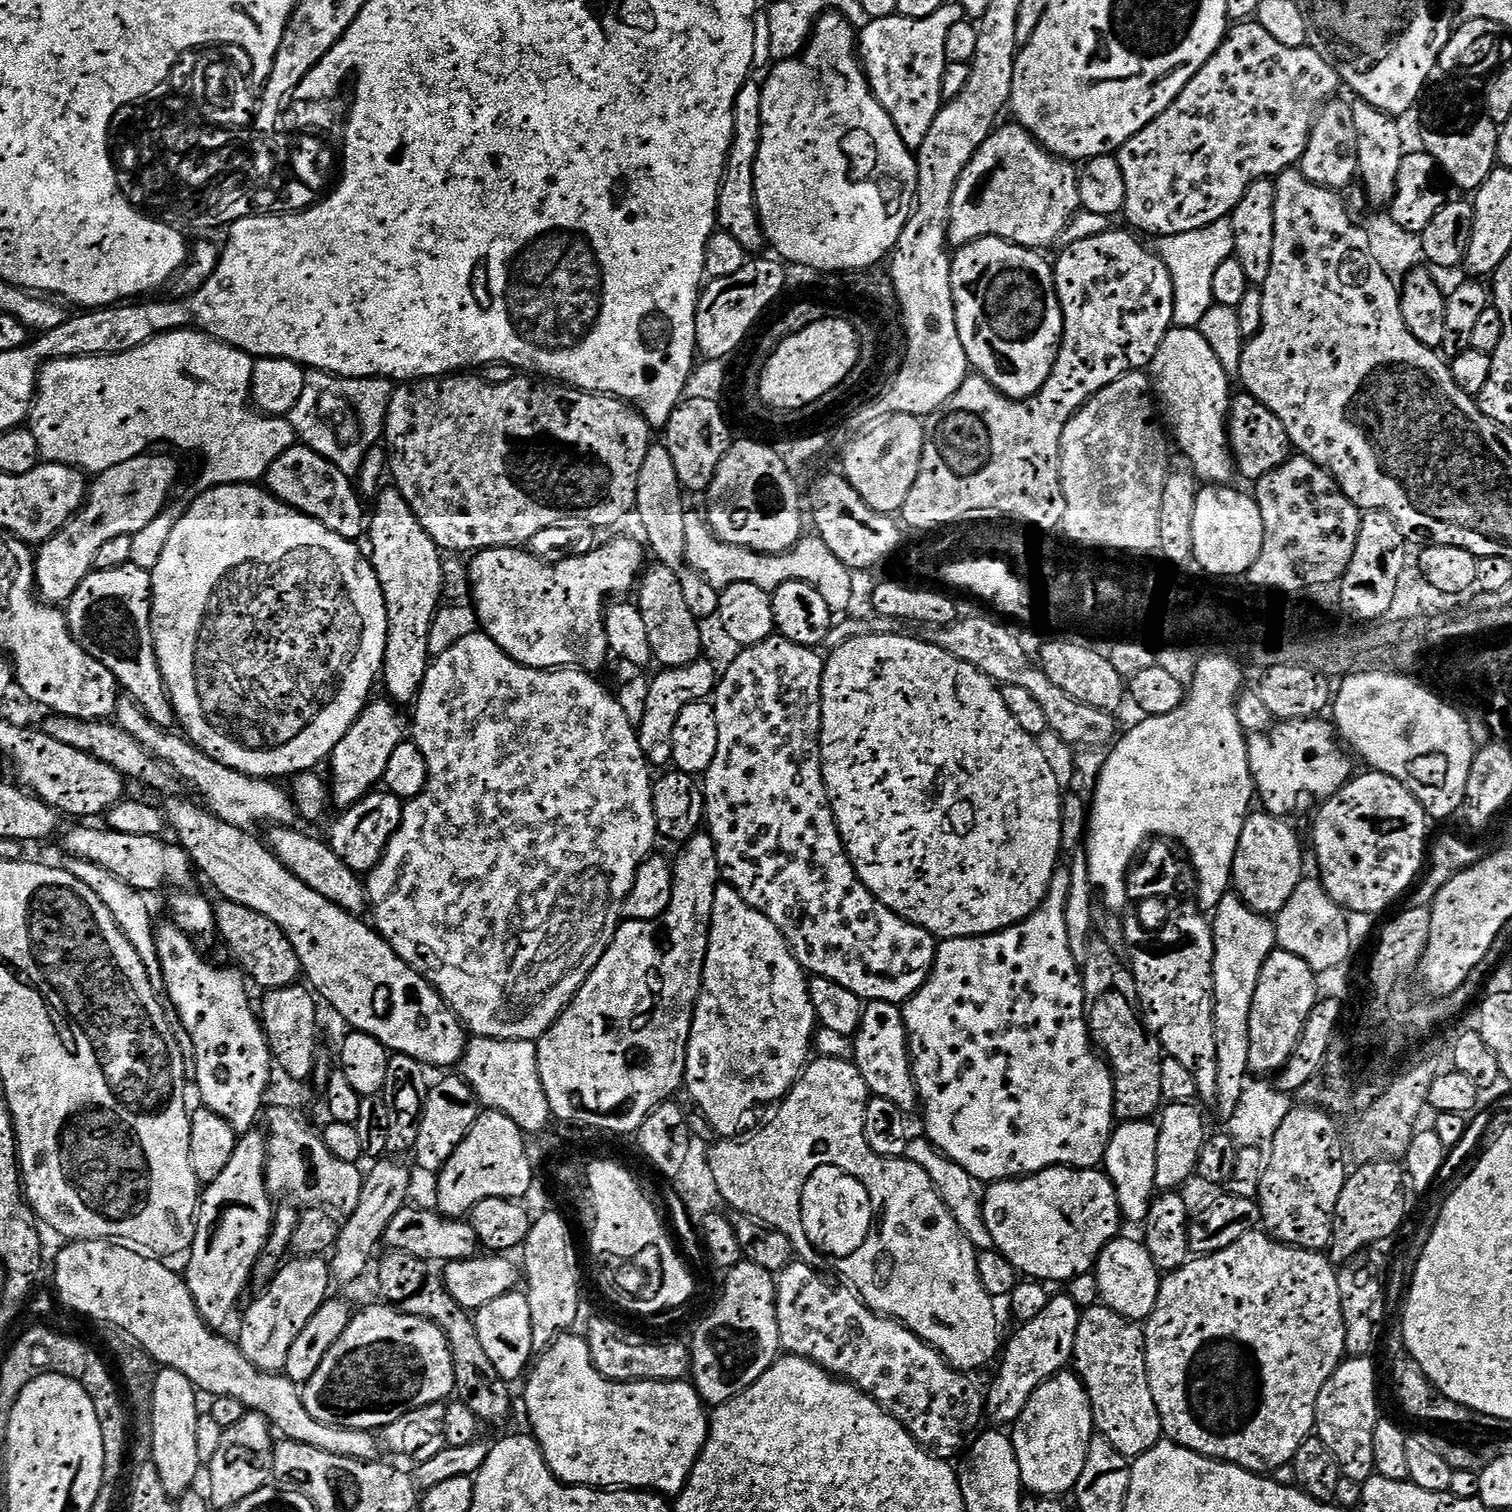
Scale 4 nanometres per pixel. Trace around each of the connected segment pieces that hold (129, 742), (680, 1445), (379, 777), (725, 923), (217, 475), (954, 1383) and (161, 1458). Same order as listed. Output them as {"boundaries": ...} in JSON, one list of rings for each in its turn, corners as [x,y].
{"boundaries":[[[[55,714],[47,718],[49,720],[42,724],[42,730],[50,738],[64,742],[76,750],[88,752],[102,763],[108,763],[129,781],[141,780],[146,787],[153,788],[156,792],[168,792],[175,784],[178,784],[177,777],[173,775],[168,765],[163,760],[156,759],[141,744],[134,742],[134,738],[130,738],[130,734],[123,732],[119,724],[103,720],[79,720]]],[[[560,1334],[539,1355],[539,1358],[531,1365],[530,1373],[526,1381],[528,1385],[524,1388],[524,1408],[528,1411],[528,1420],[532,1423],[531,1435],[536,1437],[540,1448],[544,1452],[546,1462],[550,1470],[555,1474],[557,1480],[569,1486],[581,1488],[594,1488],[597,1490],[647,1490],[655,1492],[665,1498],[675,1498],[680,1491],[688,1485],[690,1474],[698,1462],[704,1443],[708,1440],[708,1429],[710,1427],[710,1416],[706,1411],[706,1405],[696,1392],[695,1384],[687,1379],[683,1380],[639,1380],[638,1382],[618,1382],[607,1380],[590,1358],[590,1346],[583,1335]]],[[[385,700],[386,702],[376,702],[373,701],[372,703],[369,703],[363,712],[362,715],[360,715],[359,719],[355,721],[350,731],[347,732],[346,735],[343,736],[342,742],[338,744],[338,746],[335,747],[333,750],[331,757],[330,757],[330,765],[332,764],[332,780],[330,776],[330,782],[332,785],[332,800],[333,803],[336,805],[336,803],[341,807],[342,810],[348,810],[352,807],[355,807],[356,803],[358,803],[360,800],[361,802],[372,792],[370,791],[376,784],[377,786],[383,781],[384,774],[386,772],[386,768],[389,765],[390,758],[393,757],[394,750],[397,749],[397,746],[403,743],[403,740],[406,736],[406,720],[403,720],[403,718],[400,716],[400,711],[397,708],[397,705],[395,703],[392,703],[391,701]]],[[[721,883],[714,896],[704,983],[696,1001],[696,1015],[692,1018],[684,1074],[686,1089],[696,1099],[695,1107],[721,1137],[735,1137],[735,1132],[747,1122],[755,1108],[783,1101],[808,1067],[813,1055],[812,1035],[818,1031],[815,1008],[808,992],[809,981],[778,926],[750,907],[731,884]]],[[[173,330],[161,332],[152,340],[147,340],[142,346],[138,346],[129,352],[123,352],[117,356],[69,356],[63,360],[49,360],[43,365],[38,381],[38,397],[34,408],[34,419],[30,424],[30,431],[40,447],[40,455],[45,461],[54,464],[67,464],[85,474],[99,474],[110,470],[124,462],[130,462],[135,456],[145,455],[151,444],[160,444],[165,440],[176,448],[185,448],[188,452],[204,451],[208,455],[208,465],[204,468],[204,488],[211,490],[221,488],[224,484],[250,484],[263,481],[268,467],[286,450],[290,450],[297,443],[296,431],[291,423],[284,418],[268,418],[264,424],[264,448],[240,448],[244,436],[252,432],[252,416],[254,408],[250,403],[252,395],[252,370],[253,357],[245,352],[239,352],[237,348],[231,348],[220,340],[214,339],[199,330]]],[[[793,1262],[776,1276],[776,1313],[781,1349],[787,1355],[812,1360],[819,1368],[825,1368],[833,1376],[860,1388],[867,1396],[873,1396],[920,1443],[921,1448],[932,1453],[937,1460],[955,1461],[955,1456],[969,1447],[981,1427],[980,1419],[984,1414],[986,1416],[985,1389],[980,1389],[971,1375],[953,1368],[938,1349],[930,1347],[908,1328],[888,1316],[871,1312],[855,1288],[823,1271],[815,1272],[804,1263],[808,1262]]],[[[161,1367],[156,1374],[152,1391],[152,1459],[161,1476],[161,1482],[172,1498],[189,1491],[202,1470],[198,1454],[198,1422],[201,1416],[196,1405],[197,1389],[185,1374]]]]}

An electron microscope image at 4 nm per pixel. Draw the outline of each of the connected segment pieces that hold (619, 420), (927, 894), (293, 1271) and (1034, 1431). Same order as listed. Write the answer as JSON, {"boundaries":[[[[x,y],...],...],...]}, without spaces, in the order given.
{"boundaries":[[[[453,374],[430,380],[404,382],[393,391],[388,403],[388,417],[384,423],[384,436],[392,443],[390,447],[390,480],[402,498],[410,506],[426,530],[426,534],[441,550],[453,548],[456,554],[475,554],[486,548],[515,548],[527,545],[542,530],[559,528],[569,524],[591,524],[601,529],[616,524],[627,512],[636,507],[638,472],[642,462],[646,462],[650,447],[650,429],[643,415],[631,403],[618,400],[614,396],[602,396],[594,392],[582,392],[571,386],[561,386],[556,382],[536,382],[532,385],[528,378],[508,379],[505,384],[489,383],[476,374]]],[[[853,635],[842,645],[833,647],[832,657],[827,657],[822,686],[818,690],[822,706],[820,723],[820,756],[824,759],[824,781],[828,787],[828,799],[832,801],[832,813],[836,815],[836,827],[844,839],[844,847],[860,881],[894,914],[924,928],[937,938],[958,940],[967,936],[993,936],[1029,916],[1039,912],[1048,897],[1048,888],[1062,853],[1062,789],[1054,778],[1050,766],[1040,749],[1040,741],[1026,734],[1018,726],[1018,718],[1010,714],[1001,685],[982,674],[974,666],[946,654],[938,646],[926,643],[915,635],[886,636]]],[[[323,1257],[294,1258],[276,1276],[270,1292],[256,1301],[246,1316],[238,1345],[246,1358],[264,1372],[283,1371],[290,1348],[313,1320],[314,1314],[327,1303],[332,1283],[329,1261]]],[[[1064,1370],[1046,1381],[1030,1397],[1014,1429],[1011,1438],[1018,1454],[1021,1485],[1036,1498],[1060,1498],[1063,1492],[1071,1493],[1086,1466],[1094,1439],[1092,1403],[1080,1377]]]]}

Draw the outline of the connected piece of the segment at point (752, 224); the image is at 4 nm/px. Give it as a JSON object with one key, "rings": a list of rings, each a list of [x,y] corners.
{"rings":[[[754,80],[744,84],[736,99],[735,138],[732,140],[731,154],[725,168],[724,182],[720,189],[717,219],[721,227],[741,244],[747,252],[765,247],[766,241],[756,209],[756,187],[753,184],[757,150],[760,148],[761,132],[761,90],[762,86]]]}

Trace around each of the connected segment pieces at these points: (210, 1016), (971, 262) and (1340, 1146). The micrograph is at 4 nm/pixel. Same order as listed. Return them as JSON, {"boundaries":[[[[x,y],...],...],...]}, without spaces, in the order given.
{"boundaries":[[[[167,923],[155,929],[157,956],[161,960],[167,999],[172,999],[196,1047],[200,1073],[197,1076],[195,1073],[194,1084],[200,1087],[199,1103],[224,1117],[237,1134],[251,1132],[257,1127],[256,1119],[272,1080],[274,1057],[261,1017],[257,1009],[256,1012],[252,1009],[245,977],[235,967],[211,968],[200,957],[197,941],[175,923]]],[[[997,236],[973,240],[956,251],[950,262],[949,284],[955,302],[958,334],[969,365],[987,377],[1004,396],[1012,400],[1032,399],[1048,381],[1064,341],[1065,316],[1056,288],[1053,263],[1035,249],[1020,247]]],[[[1296,1106],[1286,1115],[1281,1129],[1278,1130],[1270,1145],[1272,1157],[1267,1157],[1258,1185],[1258,1203],[1263,1220],[1263,1231],[1281,1244],[1292,1248],[1304,1248],[1307,1252],[1324,1252],[1332,1243],[1332,1232],[1335,1229],[1336,1207],[1342,1194],[1345,1180],[1350,1175],[1344,1169],[1346,1160],[1346,1140],[1336,1129],[1337,1121],[1327,1111],[1318,1107]]]]}

